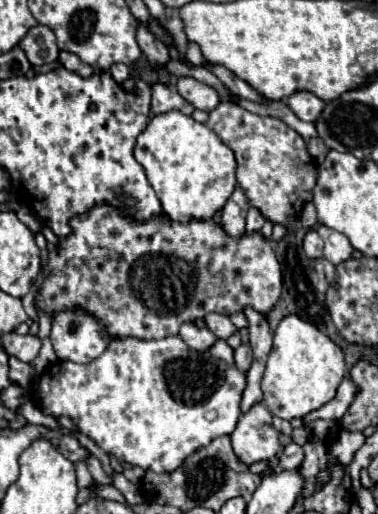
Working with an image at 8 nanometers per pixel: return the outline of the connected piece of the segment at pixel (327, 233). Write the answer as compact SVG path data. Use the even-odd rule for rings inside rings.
M324 224L318 226L318 234L324 240L324 258L330 260L332 264L340 264L352 256L354 248L344 234L340 234Z

